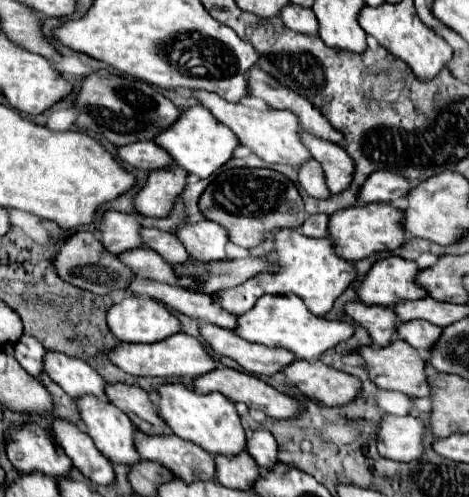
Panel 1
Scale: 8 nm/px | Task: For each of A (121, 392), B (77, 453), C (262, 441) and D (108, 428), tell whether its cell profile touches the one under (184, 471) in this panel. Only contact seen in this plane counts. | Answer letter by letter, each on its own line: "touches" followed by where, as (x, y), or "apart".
A: touches (154, 435)
B: apart
C: apart
D: touches (136, 447)

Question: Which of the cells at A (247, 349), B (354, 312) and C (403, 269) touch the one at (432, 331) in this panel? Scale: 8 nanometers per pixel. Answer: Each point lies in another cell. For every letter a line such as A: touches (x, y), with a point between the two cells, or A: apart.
A: apart
B: touches (396, 329)
C: apart

